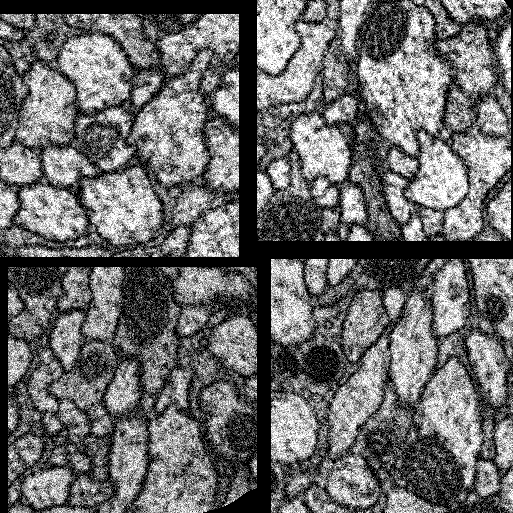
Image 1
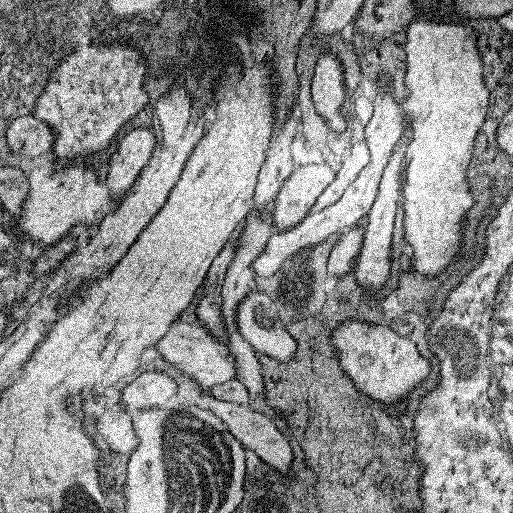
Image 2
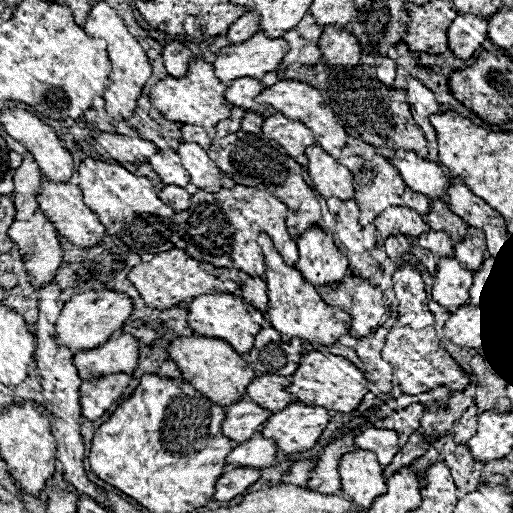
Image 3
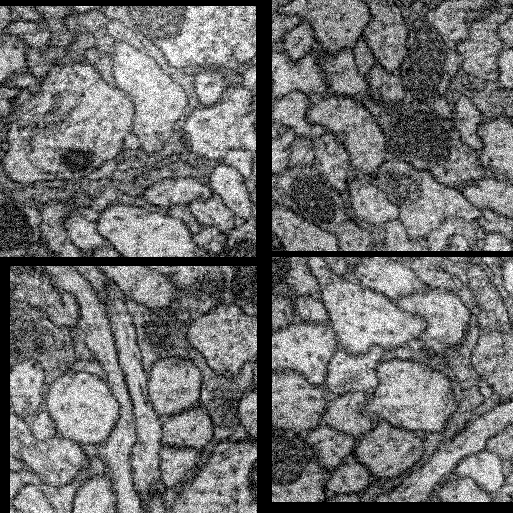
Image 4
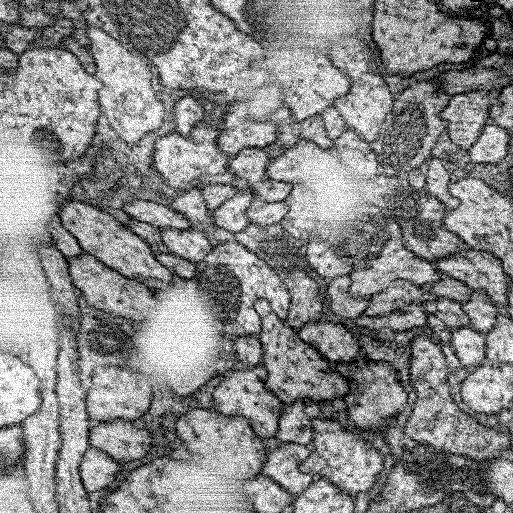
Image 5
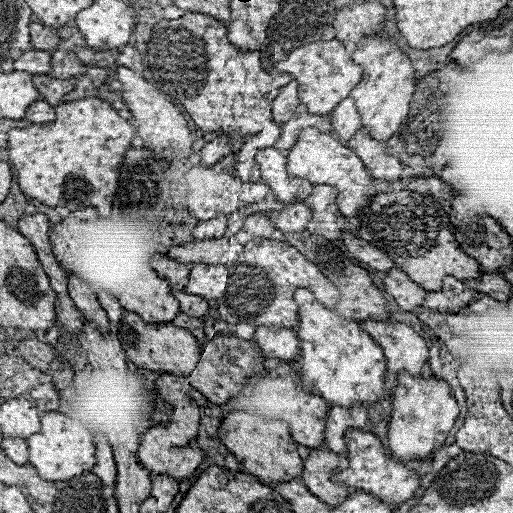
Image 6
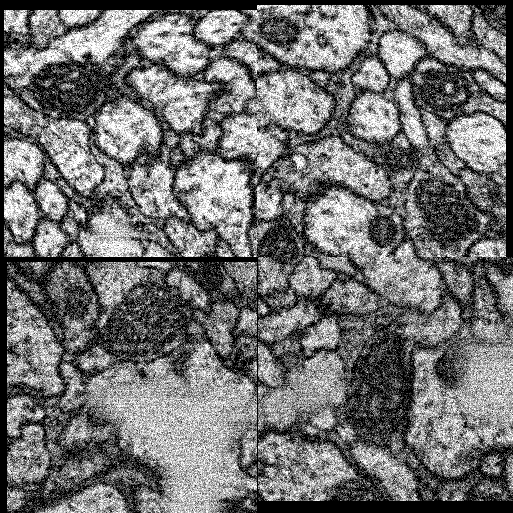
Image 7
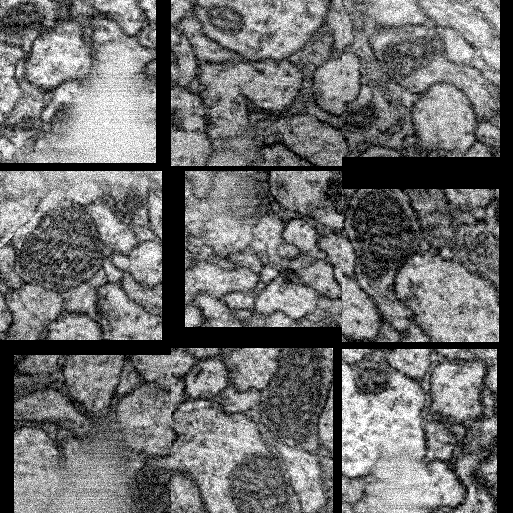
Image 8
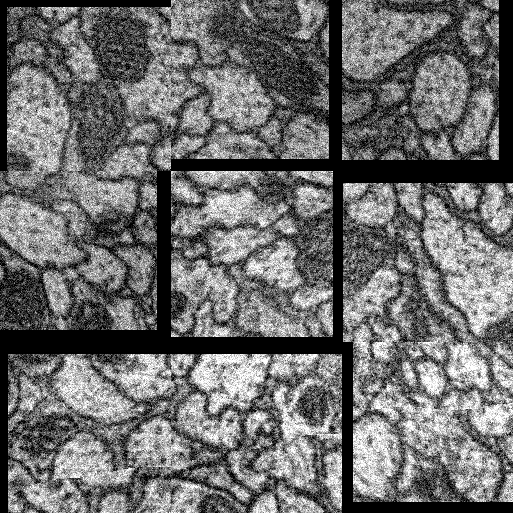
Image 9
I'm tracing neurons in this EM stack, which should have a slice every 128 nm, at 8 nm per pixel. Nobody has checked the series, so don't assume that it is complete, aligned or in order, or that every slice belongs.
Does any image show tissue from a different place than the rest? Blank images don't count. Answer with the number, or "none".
2

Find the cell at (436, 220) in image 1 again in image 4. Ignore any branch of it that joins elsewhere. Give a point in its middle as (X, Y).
(365, 60)

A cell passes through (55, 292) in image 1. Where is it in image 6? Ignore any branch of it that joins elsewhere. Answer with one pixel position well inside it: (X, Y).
(361, 299)

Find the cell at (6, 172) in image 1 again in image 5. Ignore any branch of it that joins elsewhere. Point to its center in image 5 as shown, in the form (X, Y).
(269, 500)

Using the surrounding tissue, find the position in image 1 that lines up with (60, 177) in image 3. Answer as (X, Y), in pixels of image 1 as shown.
(430, 342)

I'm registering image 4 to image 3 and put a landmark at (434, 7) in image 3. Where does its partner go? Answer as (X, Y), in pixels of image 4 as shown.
(481, 38)

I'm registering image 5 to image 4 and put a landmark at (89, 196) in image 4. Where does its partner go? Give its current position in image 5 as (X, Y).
(61, 188)

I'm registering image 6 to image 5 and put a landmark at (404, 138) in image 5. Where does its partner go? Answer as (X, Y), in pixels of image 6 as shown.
(433, 117)

